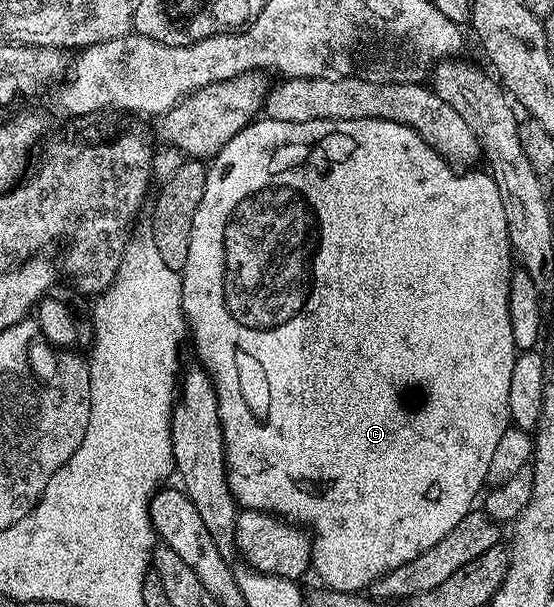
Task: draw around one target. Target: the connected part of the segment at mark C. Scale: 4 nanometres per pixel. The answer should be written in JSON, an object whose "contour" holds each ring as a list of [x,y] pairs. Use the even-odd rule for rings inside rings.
{"contour":[[[259,117],[248,127],[241,129],[210,160],[205,177],[205,194],[197,213],[193,213],[193,233],[189,237],[189,257],[181,272],[183,277],[183,313],[186,326],[195,334],[195,347],[203,358],[202,366],[215,382],[219,402],[219,416],[223,430],[223,444],[227,458],[227,480],[240,508],[248,511],[269,511],[288,521],[294,521],[313,532],[311,561],[313,571],[319,574],[320,584],[333,591],[358,591],[370,588],[371,582],[385,573],[413,561],[425,549],[433,549],[461,517],[468,515],[476,506],[487,483],[489,461],[497,450],[501,433],[509,430],[509,377],[513,377],[513,365],[517,348],[513,341],[513,325],[509,325],[509,281],[513,270],[513,252],[509,241],[509,229],[505,225],[505,205],[501,205],[501,193],[495,179],[486,170],[463,169],[458,175],[452,164],[438,155],[428,143],[409,125],[384,119],[318,119],[317,121],[273,121]]]}

